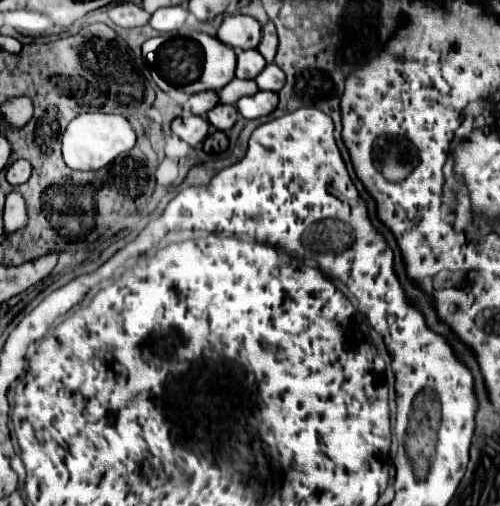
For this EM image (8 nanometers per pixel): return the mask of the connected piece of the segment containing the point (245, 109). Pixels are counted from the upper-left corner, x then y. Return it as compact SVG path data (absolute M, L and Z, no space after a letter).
M258 91L256 95L248 95L238 99L236 109L244 119L256 119L270 115L278 105L278 95L274 91Z

